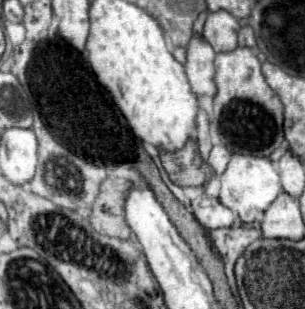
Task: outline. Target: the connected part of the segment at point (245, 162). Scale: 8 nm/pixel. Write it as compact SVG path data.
M232 154L224 174L220 176L220 202L230 208L232 212L236 212L240 216L242 222L252 224L252 222L260 222L262 214L266 212L266 208L276 200L278 194L282 194L282 186L280 186L280 176L272 164L272 160L268 158L260 158L260 156L242 156L242 154Z

